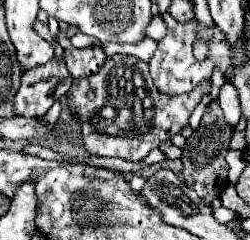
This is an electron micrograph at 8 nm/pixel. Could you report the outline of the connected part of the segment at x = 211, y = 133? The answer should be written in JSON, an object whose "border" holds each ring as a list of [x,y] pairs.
{"border":[[[212,99],[212,103],[208,105],[200,127],[186,139],[184,145],[184,155],[182,155],[182,163],[184,163],[184,181],[188,187],[192,187],[200,199],[204,199],[206,203],[210,203],[212,199],[220,197],[220,193],[226,189],[228,185],[228,163],[224,161],[224,153],[230,149],[228,141],[230,141],[230,125],[222,119],[222,109],[218,105],[216,99]]]}

